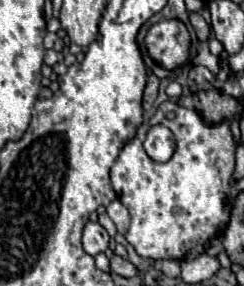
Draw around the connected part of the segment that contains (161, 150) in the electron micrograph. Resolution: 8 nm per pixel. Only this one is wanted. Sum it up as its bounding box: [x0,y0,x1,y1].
[145,126,175,162]

